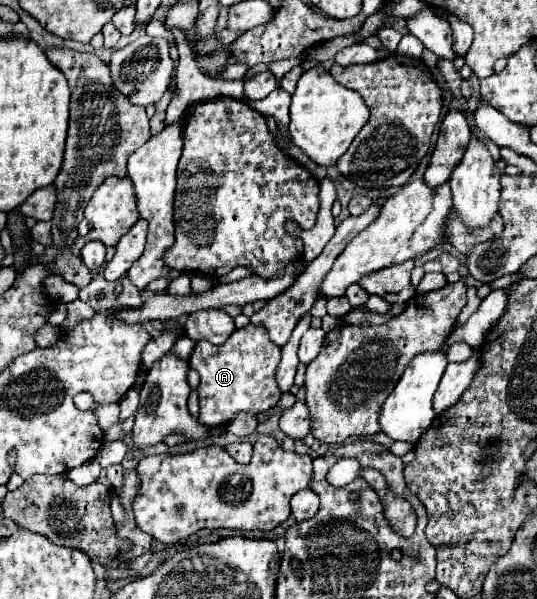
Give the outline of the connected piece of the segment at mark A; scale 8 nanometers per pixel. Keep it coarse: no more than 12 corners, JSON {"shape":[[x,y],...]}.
{"shape":[[261,325],[201,341],[199,421],[277,405],[281,349]]}

